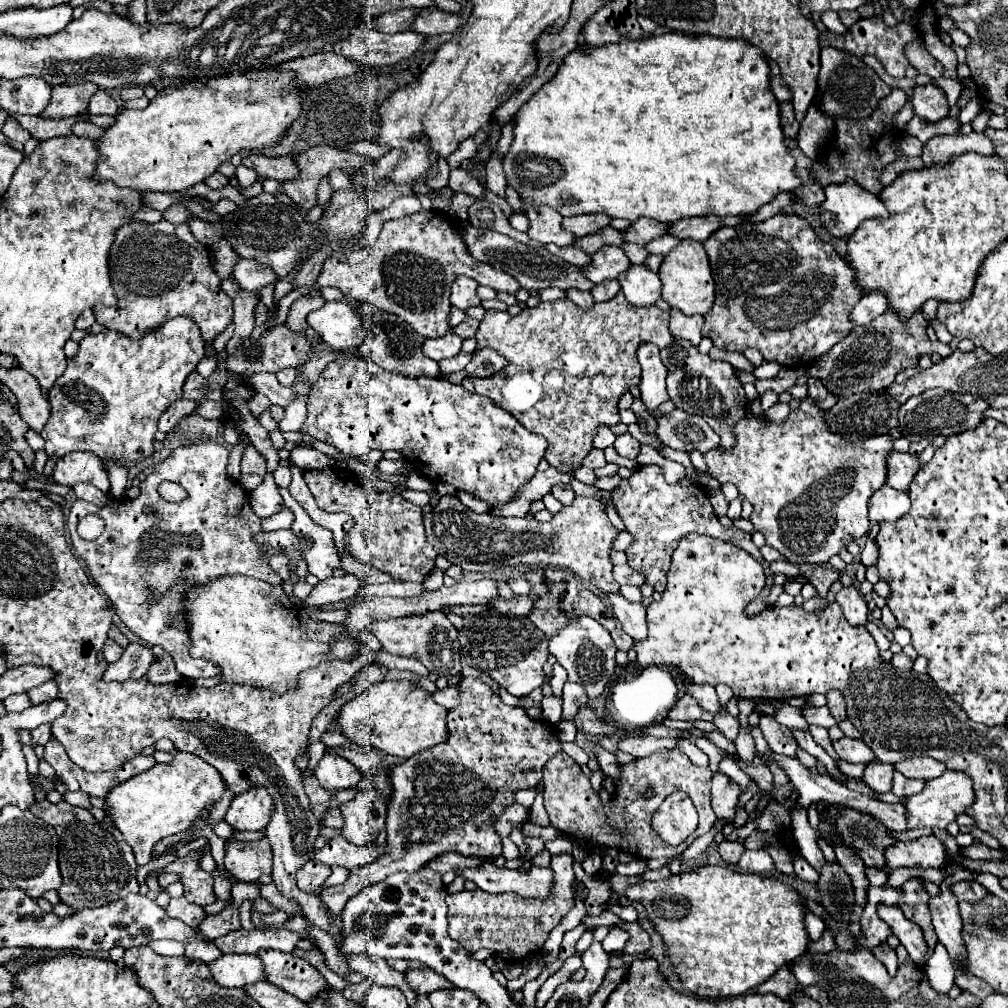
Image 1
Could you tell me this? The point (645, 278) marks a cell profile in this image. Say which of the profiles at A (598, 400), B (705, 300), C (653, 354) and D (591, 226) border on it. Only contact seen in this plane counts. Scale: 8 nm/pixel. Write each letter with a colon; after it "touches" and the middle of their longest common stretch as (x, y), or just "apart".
A: touches (633, 304)
B: touches (661, 283)
C: apart
D: apart

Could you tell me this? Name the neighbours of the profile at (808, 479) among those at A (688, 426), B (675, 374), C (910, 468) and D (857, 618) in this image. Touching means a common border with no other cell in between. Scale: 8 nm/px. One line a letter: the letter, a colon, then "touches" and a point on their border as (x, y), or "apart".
A: touches (711, 449)
B: touches (732, 435)
C: touches (887, 466)
D: apart

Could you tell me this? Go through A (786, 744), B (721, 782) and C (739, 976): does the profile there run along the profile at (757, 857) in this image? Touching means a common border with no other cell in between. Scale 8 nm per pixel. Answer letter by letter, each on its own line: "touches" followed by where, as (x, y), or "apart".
A: apart
B: apart
C: touches (751, 872)

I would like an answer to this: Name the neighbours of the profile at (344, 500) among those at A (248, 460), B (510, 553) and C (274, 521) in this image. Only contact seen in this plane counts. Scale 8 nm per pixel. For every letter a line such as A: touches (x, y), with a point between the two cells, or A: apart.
A: apart
B: touches (431, 544)
C: apart

